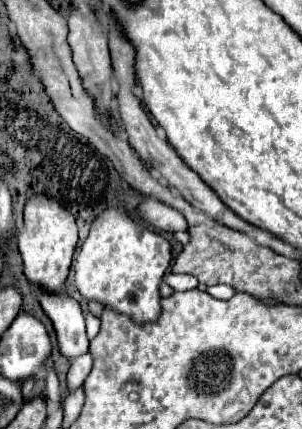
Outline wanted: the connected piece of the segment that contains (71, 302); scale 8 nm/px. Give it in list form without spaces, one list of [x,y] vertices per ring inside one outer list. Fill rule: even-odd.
[[[35,285],[33,291],[43,311],[53,321],[61,353],[69,359],[83,355],[89,349],[89,339],[85,333],[85,315],[81,305],[65,293],[47,293],[39,289],[39,285]]]

